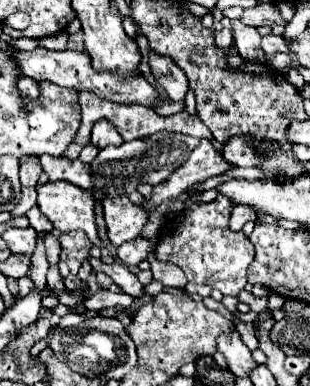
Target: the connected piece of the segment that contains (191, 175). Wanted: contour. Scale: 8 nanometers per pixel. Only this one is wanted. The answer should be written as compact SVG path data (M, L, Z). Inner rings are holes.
M201 140L193 154L161 184L153 188L153 196L141 204L147 212L153 212L163 200L177 198L189 186L207 180L211 176L221 176L233 166L223 158L223 154L211 144L211 140Z

